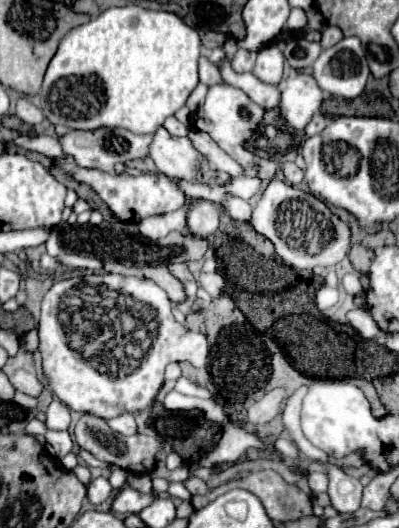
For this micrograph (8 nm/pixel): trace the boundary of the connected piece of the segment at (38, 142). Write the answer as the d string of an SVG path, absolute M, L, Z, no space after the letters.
M20 135L20 137L16 139L16 145L24 147L24 149L30 149L30 151L38 151L38 153L46 155L48 159L52 159L54 163L66 157L64 151L62 151L60 141L58 141L54 135L38 135L38 137Z

